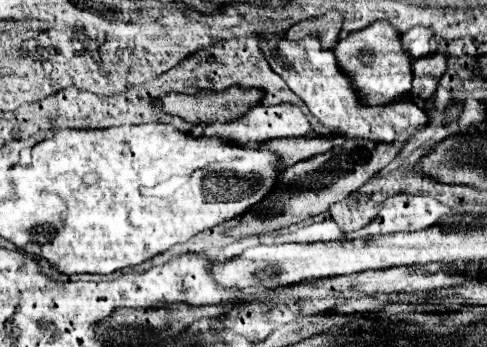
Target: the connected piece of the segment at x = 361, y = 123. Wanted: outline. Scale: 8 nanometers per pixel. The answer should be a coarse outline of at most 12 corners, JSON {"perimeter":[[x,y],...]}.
{"perimeter":[[258,34],[270,68],[328,132],[370,140],[428,122],[410,100],[362,104],[316,34]]}

